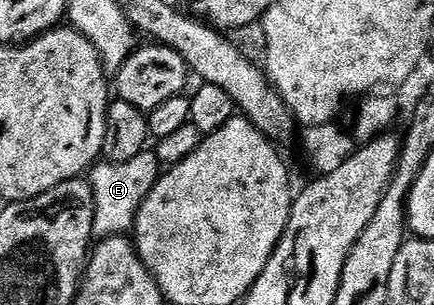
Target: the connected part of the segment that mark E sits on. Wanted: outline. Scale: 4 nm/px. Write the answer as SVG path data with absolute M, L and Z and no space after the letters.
M153 149L139 153L139 157L131 157L131 161L98 162L88 176L95 197L94 236L98 240L103 240L108 239L110 235L125 235L132 232L138 209L143 205L143 201L149 196L162 174L163 165L157 160L156 150Z

